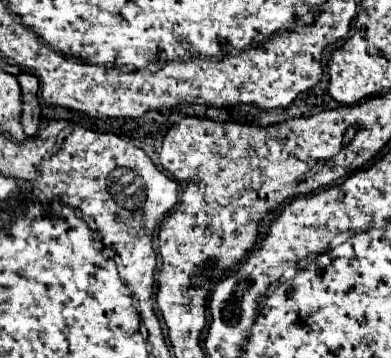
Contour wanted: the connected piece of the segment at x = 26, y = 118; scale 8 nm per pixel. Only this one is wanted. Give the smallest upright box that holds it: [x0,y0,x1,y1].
[21,101,41,137]

